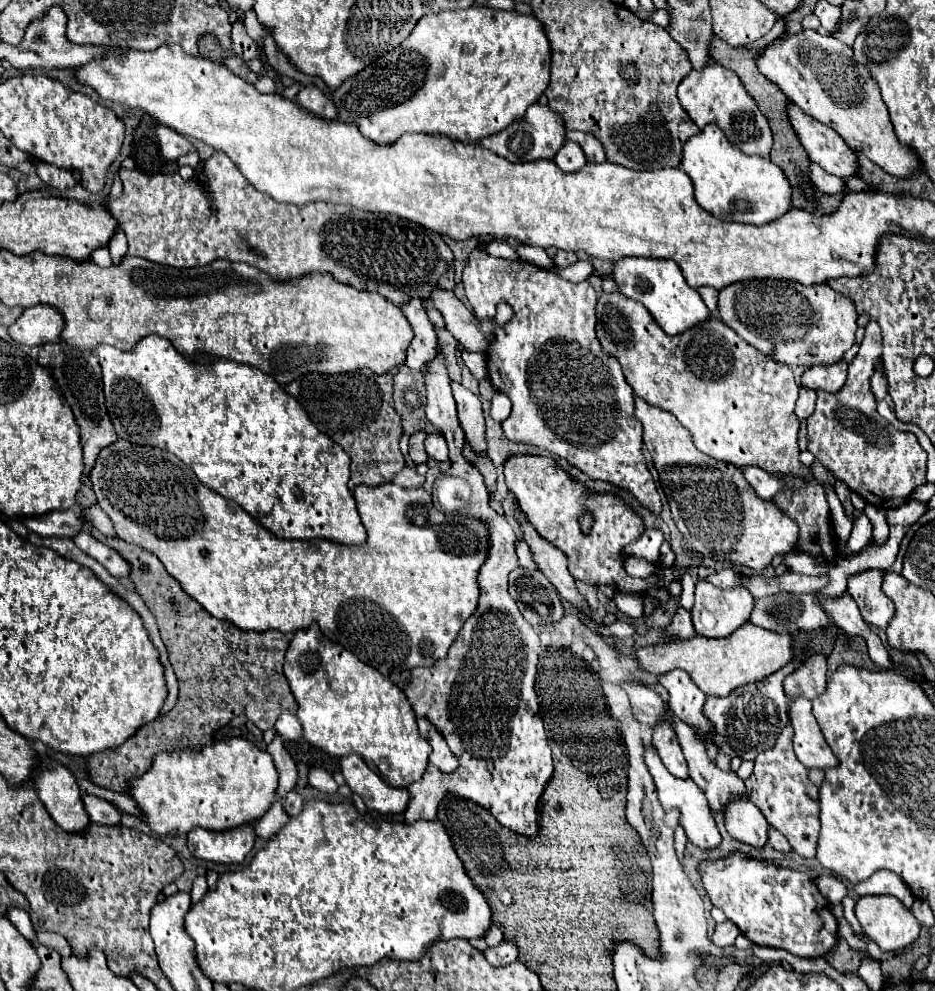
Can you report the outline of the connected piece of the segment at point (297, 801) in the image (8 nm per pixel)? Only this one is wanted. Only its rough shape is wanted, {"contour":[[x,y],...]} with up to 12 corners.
{"contour":[[291,791],[283,799],[289,815],[297,815],[303,809],[303,797]]}

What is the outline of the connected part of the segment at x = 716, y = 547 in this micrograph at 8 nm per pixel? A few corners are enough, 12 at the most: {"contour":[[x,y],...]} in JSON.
{"contour":[[671,413],[635,417],[697,553],[761,571],[795,521],[701,453]]}

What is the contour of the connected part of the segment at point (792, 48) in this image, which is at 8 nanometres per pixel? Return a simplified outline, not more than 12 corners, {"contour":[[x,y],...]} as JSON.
{"contour":[[811,29],[755,57],[795,105],[895,177],[919,169],[853,49]]}

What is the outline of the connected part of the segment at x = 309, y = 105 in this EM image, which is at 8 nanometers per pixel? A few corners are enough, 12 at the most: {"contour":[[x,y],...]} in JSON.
{"contour":[[303,87],[295,97],[303,109],[337,117],[333,103],[319,87]]}

